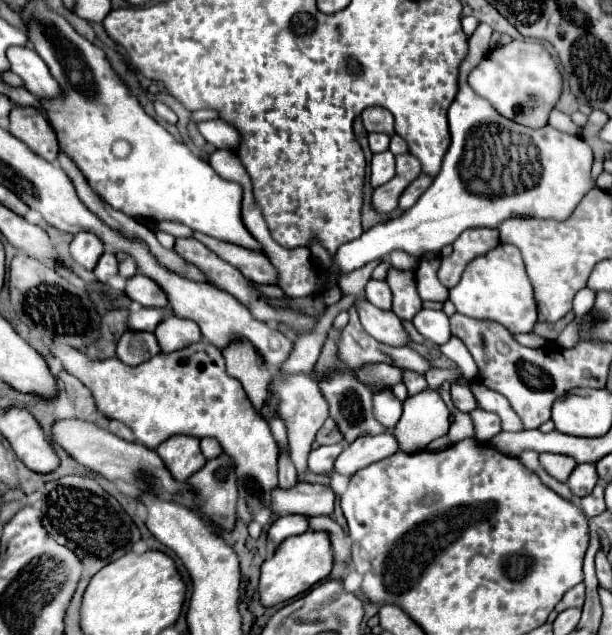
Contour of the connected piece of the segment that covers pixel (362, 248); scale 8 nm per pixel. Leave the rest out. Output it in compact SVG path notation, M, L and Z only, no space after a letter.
M480 24L468 40L470 52L464 64L460 66L460 90L448 110L452 144L442 160L440 174L434 178L430 188L418 198L418 202L410 210L406 210L402 216L376 224L374 228L364 232L360 238L340 246L340 250L336 252L336 262L342 274L352 272L376 258L386 258L392 250L404 250L418 258L424 252L438 252L442 250L442 246L452 244L468 228L498 228L500 222L512 216L536 216L536 218L554 218L554 220L562 218L564 220L572 214L572 210L576 208L584 192L592 190L594 186L590 180L592 150L580 136L558 132L552 126L544 126L538 130L520 126L500 116L486 100L482 100L480 96L472 92L472 88L466 82L466 76L490 50L490 38L492 38L492 28L488 24Z

